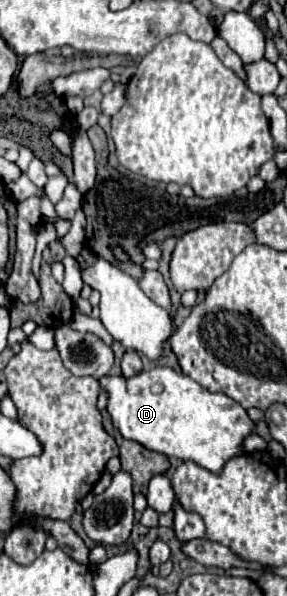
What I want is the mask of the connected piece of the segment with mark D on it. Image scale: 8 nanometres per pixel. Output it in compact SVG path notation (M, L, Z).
M157 366L129 380L123 376L103 376L99 382L109 394L107 410L123 438L183 462L193 460L213 474L219 474L231 458L245 454L243 442L255 432L255 422L239 402L221 392L209 392L199 382L171 368Z

